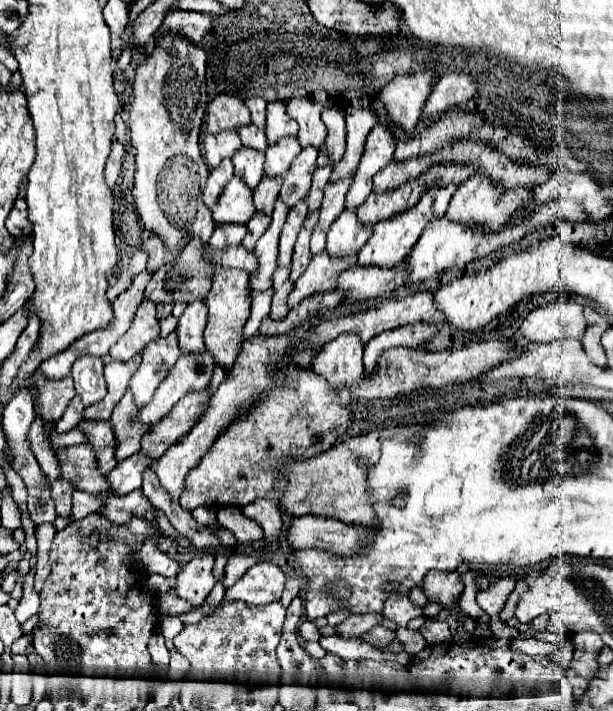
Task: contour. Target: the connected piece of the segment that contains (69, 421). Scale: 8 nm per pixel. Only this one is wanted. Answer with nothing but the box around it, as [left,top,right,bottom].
[57,396,85,432]

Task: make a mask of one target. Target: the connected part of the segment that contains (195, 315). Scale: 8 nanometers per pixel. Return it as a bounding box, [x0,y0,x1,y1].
[177,300,207,354]

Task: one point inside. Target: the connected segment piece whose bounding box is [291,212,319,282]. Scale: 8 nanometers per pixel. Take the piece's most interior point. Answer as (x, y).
(301, 257)

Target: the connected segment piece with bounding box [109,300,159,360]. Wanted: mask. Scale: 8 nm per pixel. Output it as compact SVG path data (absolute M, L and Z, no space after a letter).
M143 300L133 314L129 330L111 346L113 360L129 360L139 354L151 340L159 338L159 322L155 316L155 302Z

